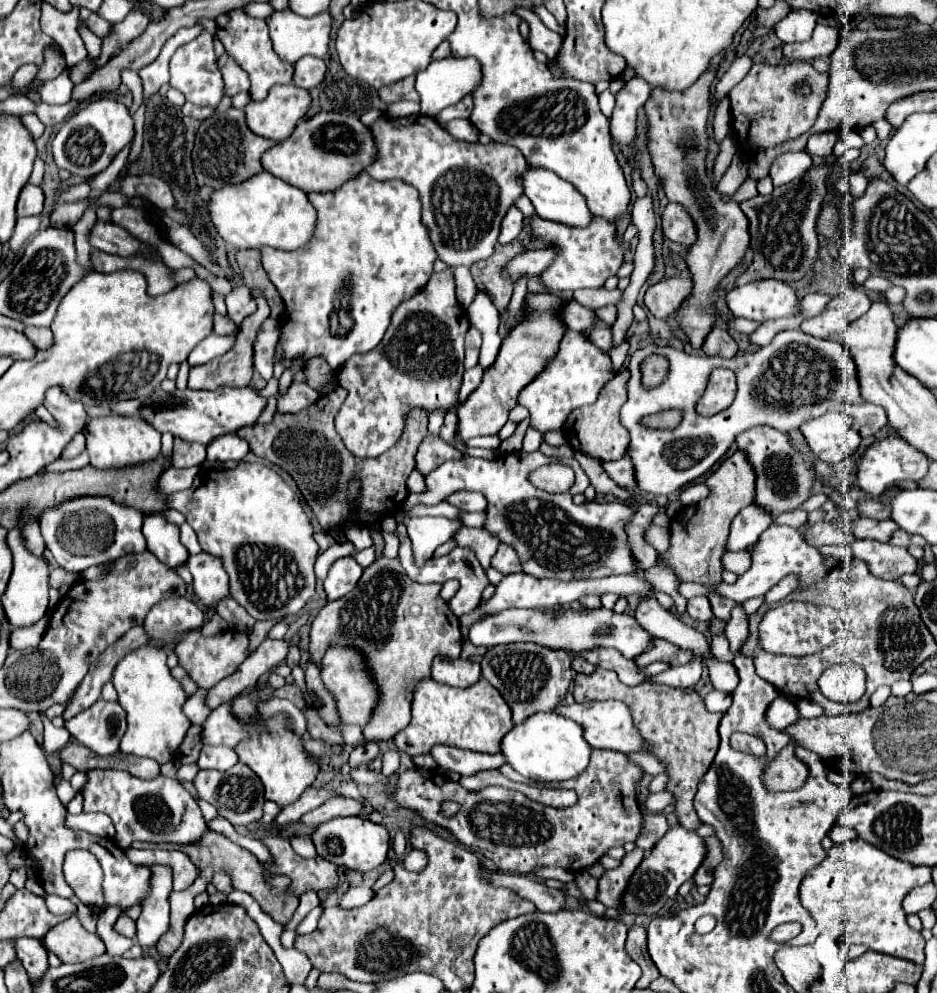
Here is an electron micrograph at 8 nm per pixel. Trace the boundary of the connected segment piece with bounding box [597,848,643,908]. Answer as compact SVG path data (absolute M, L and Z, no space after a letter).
M635 848L621 858L617 868L605 870L603 876L599 878L599 884L597 884L597 900L605 906L619 908L617 904L621 902L621 894L627 886L627 880L633 874L633 870L639 866L641 860L643 860L643 850Z

